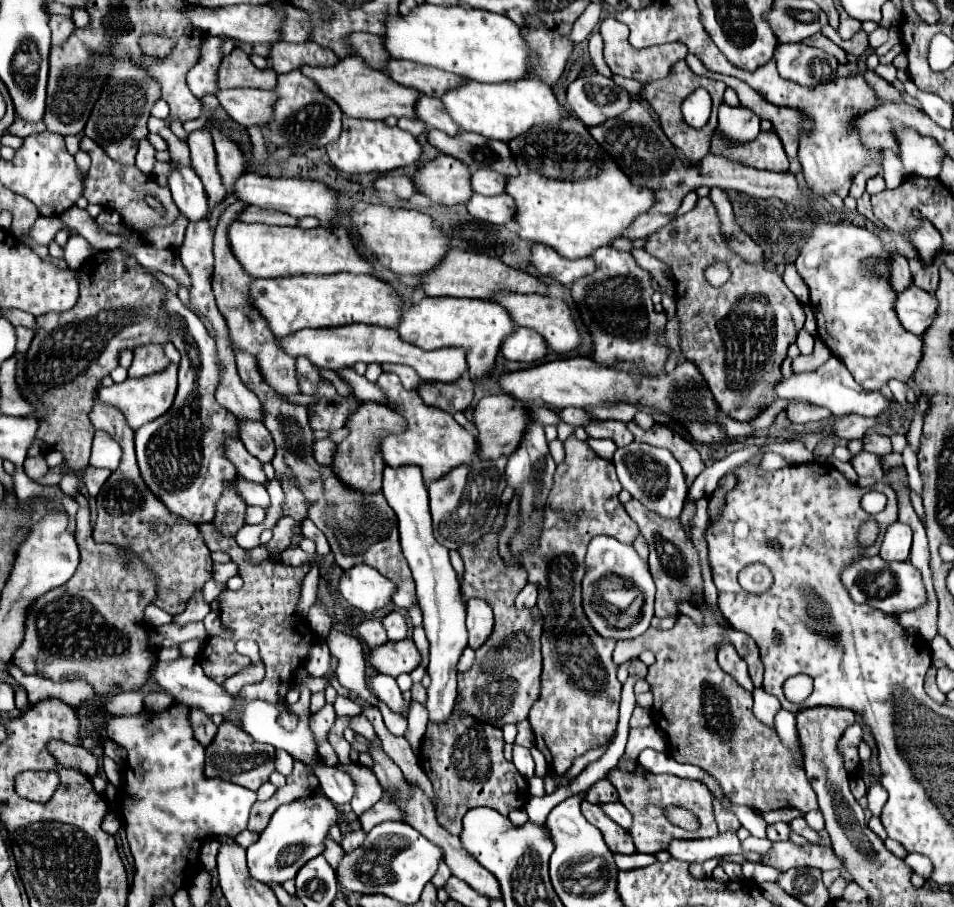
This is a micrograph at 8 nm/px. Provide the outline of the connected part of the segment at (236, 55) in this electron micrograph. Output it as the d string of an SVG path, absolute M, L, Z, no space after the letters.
M241 49L231 51L223 57L217 69L217 87L231 89L231 87L255 87L255 89L273 89L277 75L273 69L259 71L249 55Z

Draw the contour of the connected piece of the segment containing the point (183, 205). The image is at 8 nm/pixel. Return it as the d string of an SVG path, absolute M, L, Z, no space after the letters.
M173 159L169 161L171 173L169 173L169 189L173 193L173 201L179 207L181 213L187 215L189 221L199 221L207 215L207 195L201 185L199 175L193 171L191 165L179 167Z

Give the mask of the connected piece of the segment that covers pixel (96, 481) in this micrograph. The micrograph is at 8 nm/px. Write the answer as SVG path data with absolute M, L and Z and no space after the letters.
M87 467L85 471L83 471L83 485L87 487L87 493L91 495L91 497L95 497L97 493L99 493L99 489L101 489L101 485L107 481L107 477L111 475L111 471L107 471L107 469L95 469L95 467Z

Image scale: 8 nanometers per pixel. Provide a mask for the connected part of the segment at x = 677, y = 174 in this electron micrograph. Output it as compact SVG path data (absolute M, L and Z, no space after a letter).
M637 99L631 101L629 109L621 117L607 119L607 123L589 127L589 133L615 159L615 163L619 163L619 169L631 179L631 183L647 187L655 193L655 203L649 209L649 215L675 213L683 197L689 191L695 191L703 185L719 187L725 191L735 189L749 197L761 197L761 199L777 197L783 203L793 203L793 205L799 205L799 195L803 195L801 187L797 185L797 179L789 171L787 173L759 171L711 153L699 165L689 165L689 167L683 165L683 161L677 157L677 149L671 145L657 119L649 113L647 105L639 103Z

